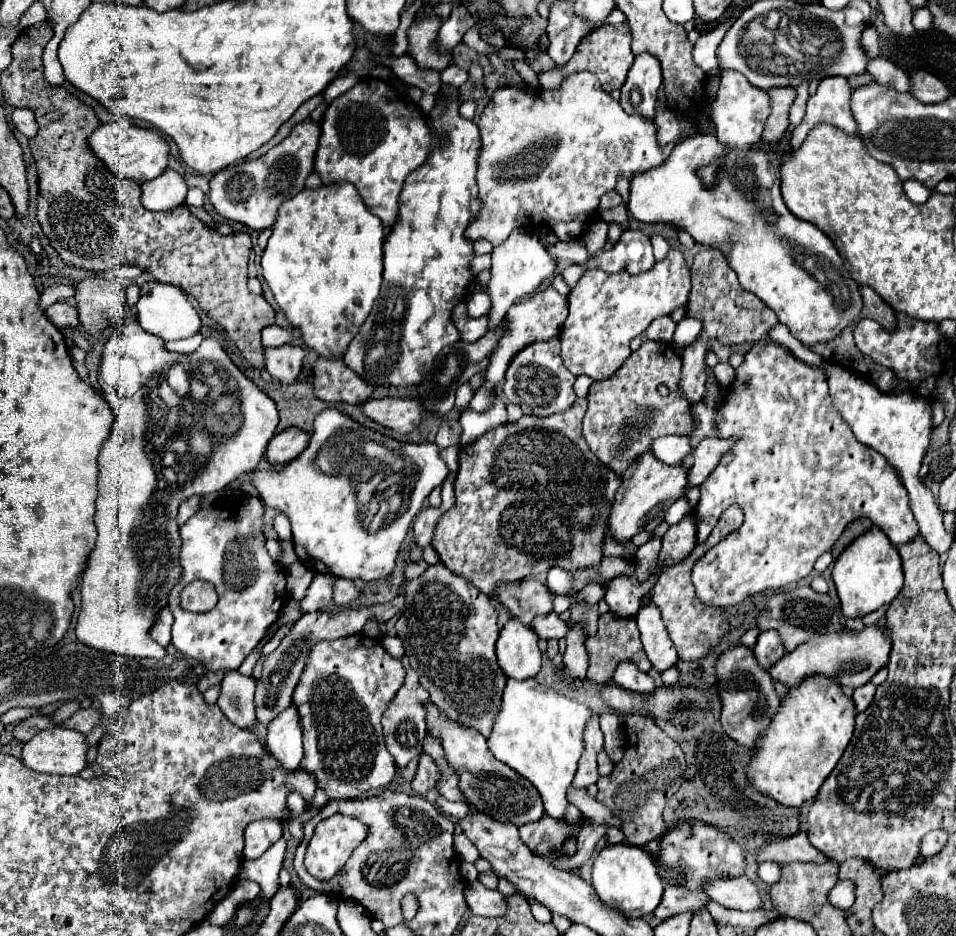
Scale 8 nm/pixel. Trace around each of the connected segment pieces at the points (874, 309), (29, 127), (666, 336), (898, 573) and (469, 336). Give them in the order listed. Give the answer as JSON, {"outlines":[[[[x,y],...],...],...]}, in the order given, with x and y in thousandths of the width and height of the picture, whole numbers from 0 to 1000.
{"outlines":[[[[900,306],[900,312],[904,316],[904,329],[902,329],[900,340],[912,340],[921,344],[921,348],[925,348],[925,353],[929,355],[937,353],[937,335],[927,323],[923,323],[916,310],[912,310],[910,306]]],[[[17,115],[15,122],[13,122],[13,128],[15,128],[15,135],[17,135],[27,147],[33,147],[33,145],[40,141],[40,135],[38,135],[38,128],[36,128],[33,118]]],[[[692,338],[686,340],[669,359],[662,361],[659,365],[659,373],[661,376],[665,375],[672,365],[676,363],[692,363],[692,365],[701,365],[703,363],[703,355],[705,355],[707,346],[701,338]]],[[[912,562],[908,571],[902,571],[879,596],[872,600],[870,620],[879,639],[881,656],[885,660],[902,660],[925,645],[931,645],[935,637],[944,630],[944,598],[939,588],[929,579],[927,571]]],[[[477,327],[475,331],[475,344],[481,353],[481,359],[483,363],[500,363],[502,359],[506,359],[510,355],[510,346],[513,346],[513,338],[506,335],[506,340],[490,340],[490,338],[483,338],[483,327]]]]}

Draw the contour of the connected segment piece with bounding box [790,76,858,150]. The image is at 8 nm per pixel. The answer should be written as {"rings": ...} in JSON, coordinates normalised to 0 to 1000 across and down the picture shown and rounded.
{"rings":[[[883,81],[862,83],[856,90],[854,100],[847,103],[847,107],[845,107],[845,115],[843,115],[843,124],[841,124],[839,132],[826,145],[826,158],[835,160],[837,154],[843,150],[845,141],[854,132],[860,132],[860,130],[870,132],[870,135],[883,139],[885,143],[895,145],[897,135],[895,135],[895,128],[891,126],[889,103],[891,103],[891,96]]]}

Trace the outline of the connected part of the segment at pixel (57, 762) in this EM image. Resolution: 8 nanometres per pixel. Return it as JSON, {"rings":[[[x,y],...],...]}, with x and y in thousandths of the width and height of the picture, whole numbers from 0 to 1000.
{"rings":[[[65,776],[44,780],[23,797],[23,814],[42,827],[75,829],[90,821],[90,786]]]}

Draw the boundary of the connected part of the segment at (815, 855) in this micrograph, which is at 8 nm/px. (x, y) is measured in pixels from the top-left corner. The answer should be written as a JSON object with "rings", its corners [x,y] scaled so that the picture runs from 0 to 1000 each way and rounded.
{"rings":[[[833,889],[820,897],[814,897],[810,902],[803,902],[799,904],[795,910],[793,910],[793,921],[799,921],[799,919],[805,919],[805,921],[816,921],[816,923],[826,923],[826,921],[866,921],[868,917],[862,915],[858,908],[854,908],[843,889]]]}

